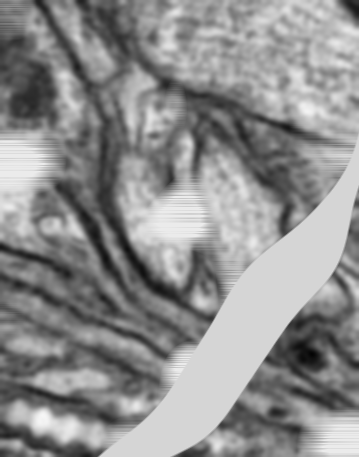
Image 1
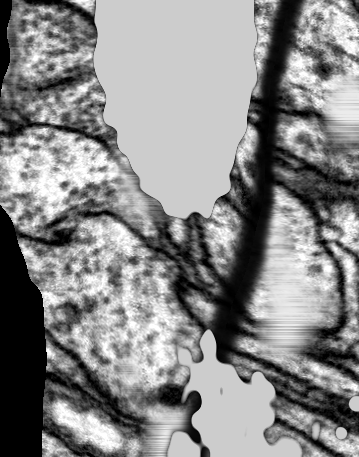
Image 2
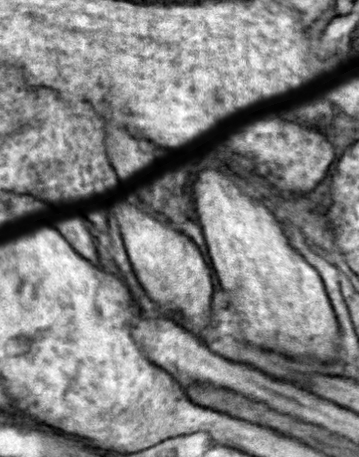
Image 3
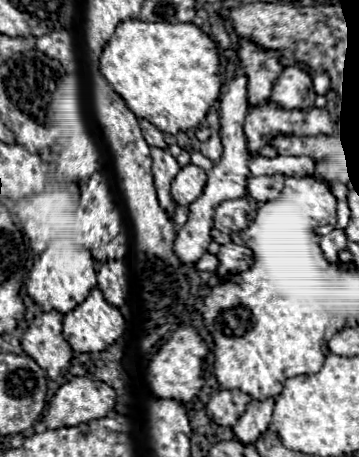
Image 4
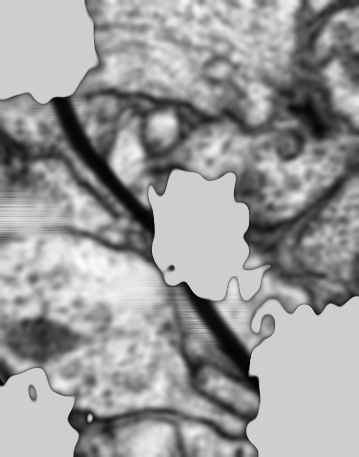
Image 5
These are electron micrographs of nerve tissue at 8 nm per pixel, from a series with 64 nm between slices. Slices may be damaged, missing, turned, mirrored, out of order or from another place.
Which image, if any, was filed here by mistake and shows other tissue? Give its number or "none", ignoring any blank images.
4

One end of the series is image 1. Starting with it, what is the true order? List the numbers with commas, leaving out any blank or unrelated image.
1, 2, 3, 5

